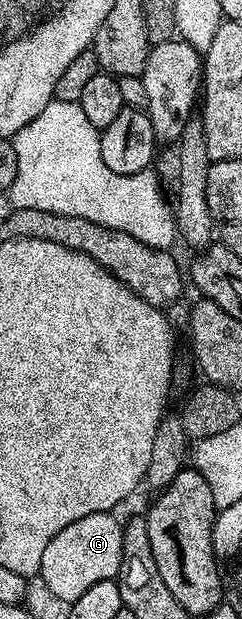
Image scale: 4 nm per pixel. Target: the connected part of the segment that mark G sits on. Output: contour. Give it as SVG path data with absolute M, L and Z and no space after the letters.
M112 512L83 515L83 519L75 519L71 527L63 527L51 543L47 543L47 551L43 551L43 563L39 581L53 597L64 603L72 603L83 595L83 591L91 591L95 583L103 583L116 578L121 570L121 561L125 557L123 551L123 525L113 518Z

